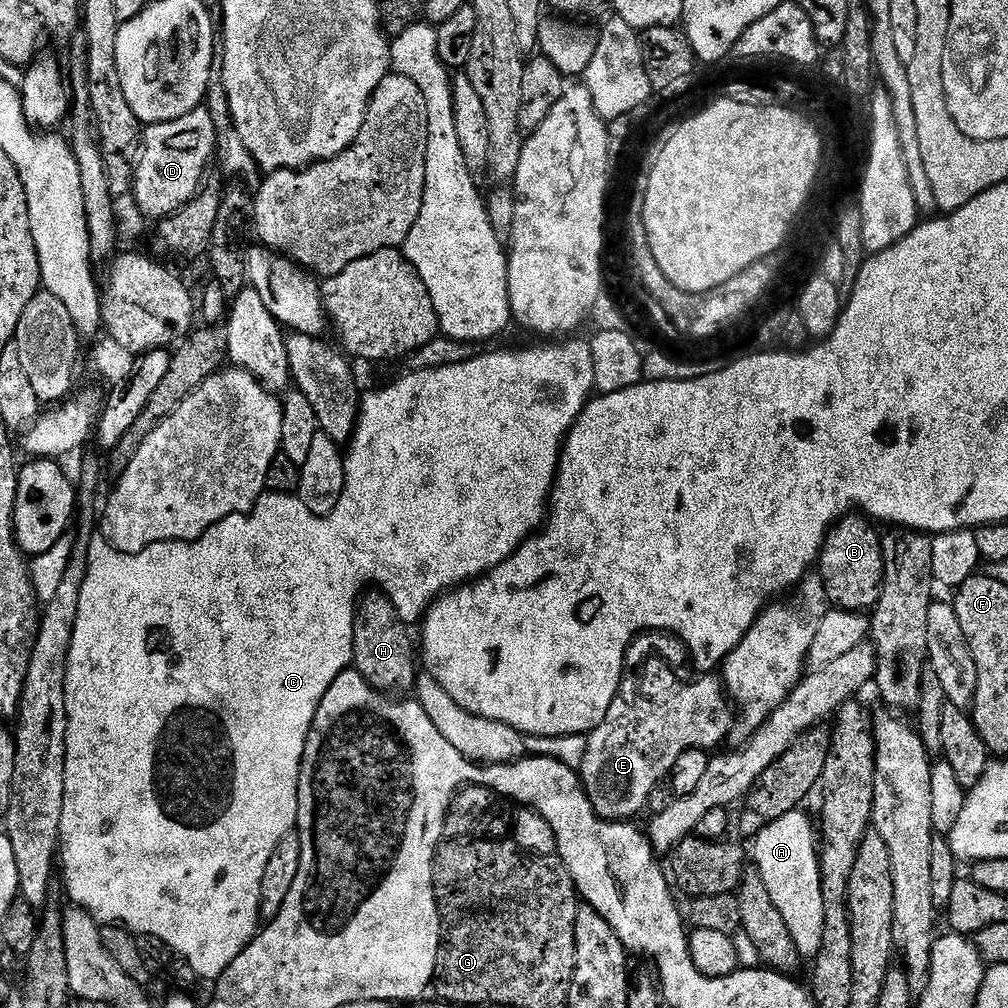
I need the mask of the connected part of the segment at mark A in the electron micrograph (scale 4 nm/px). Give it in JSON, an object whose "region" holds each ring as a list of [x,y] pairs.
{"region":[[[804,810],[791,812],[786,814],[786,818],[778,818],[778,822],[770,822],[770,826],[757,834],[751,844],[756,855],[754,866],[762,874],[762,882],[766,882],[766,890],[770,890],[774,906],[778,906],[782,919],[786,921],[790,938],[794,938],[794,946],[798,946],[798,954],[802,958],[816,957],[822,950],[822,926],[826,922],[826,914],[822,902],[818,832],[814,820]]]}

